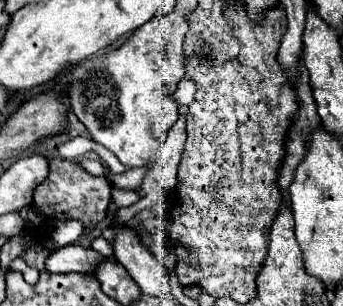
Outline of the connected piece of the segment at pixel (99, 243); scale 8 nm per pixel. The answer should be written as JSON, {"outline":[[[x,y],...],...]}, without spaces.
{"outline":[[[102,236],[94,237],[91,242],[90,246],[95,251],[99,252],[103,256],[112,257],[113,256],[113,245],[110,244],[106,239]]]}

